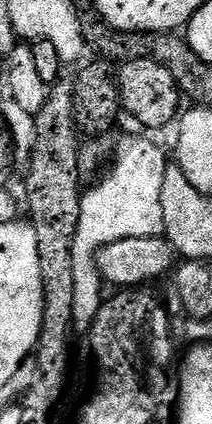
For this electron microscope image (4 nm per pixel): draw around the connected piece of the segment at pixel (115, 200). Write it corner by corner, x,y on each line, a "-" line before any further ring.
127,135
121,138
115,149
117,155
113,163
113,169
109,176
101,180
95,187
89,188
82,194
80,203
79,226
76,228
75,239
72,241
72,270
74,272
75,298
72,307
74,330
87,333
91,323
103,300
101,294
104,282
97,267
95,258
98,250
127,238
160,237
164,234
162,189
163,179
169,166
168,159
162,149
151,140
137,135

